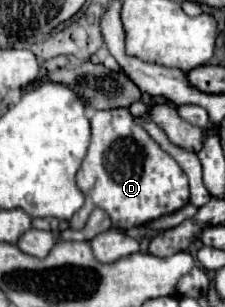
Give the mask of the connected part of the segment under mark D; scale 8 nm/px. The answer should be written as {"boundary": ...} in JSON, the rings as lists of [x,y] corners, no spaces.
{"boundary":[[[127,108],[97,110],[93,114],[93,118],[91,118],[91,146],[89,146],[89,152],[77,172],[77,186],[85,194],[85,204],[69,220],[73,230],[85,226],[87,216],[91,214],[93,208],[103,208],[111,216],[111,222],[115,228],[133,228],[133,226],[141,226],[149,220],[155,220],[159,216],[177,212],[189,204],[189,180],[187,180],[185,172],[139,124],[135,124],[135,120]]]}

